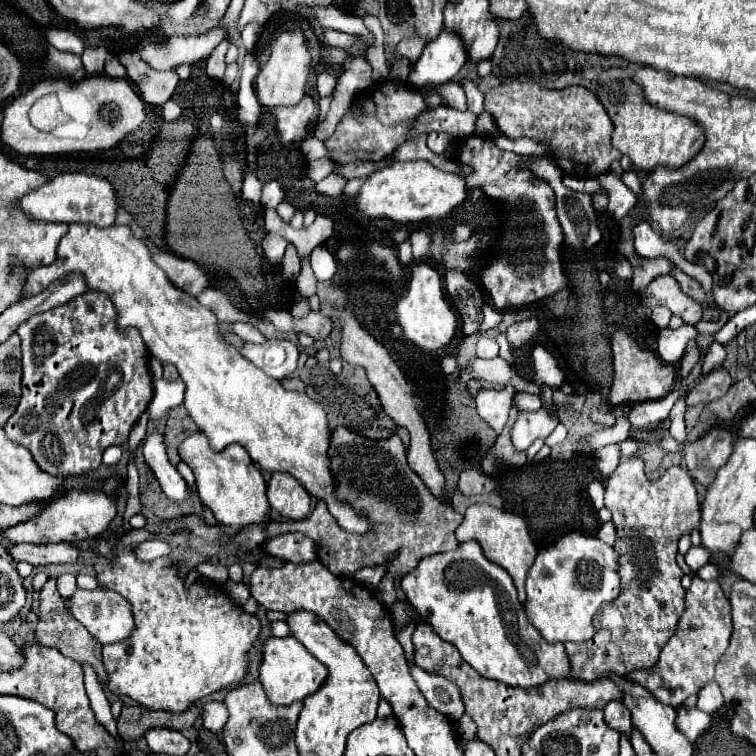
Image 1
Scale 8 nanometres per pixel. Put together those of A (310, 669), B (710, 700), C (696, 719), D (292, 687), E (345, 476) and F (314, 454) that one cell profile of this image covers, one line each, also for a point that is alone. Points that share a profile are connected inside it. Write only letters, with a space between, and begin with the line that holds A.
A D
B
C
E
F

